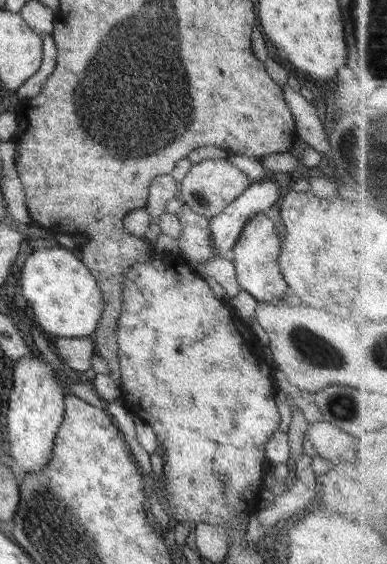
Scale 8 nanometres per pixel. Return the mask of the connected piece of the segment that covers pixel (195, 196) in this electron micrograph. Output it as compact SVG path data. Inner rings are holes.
M205 159L192 164L189 173L179 182L179 198L195 213L206 218L219 215L250 186L253 180L233 166L228 159Z

